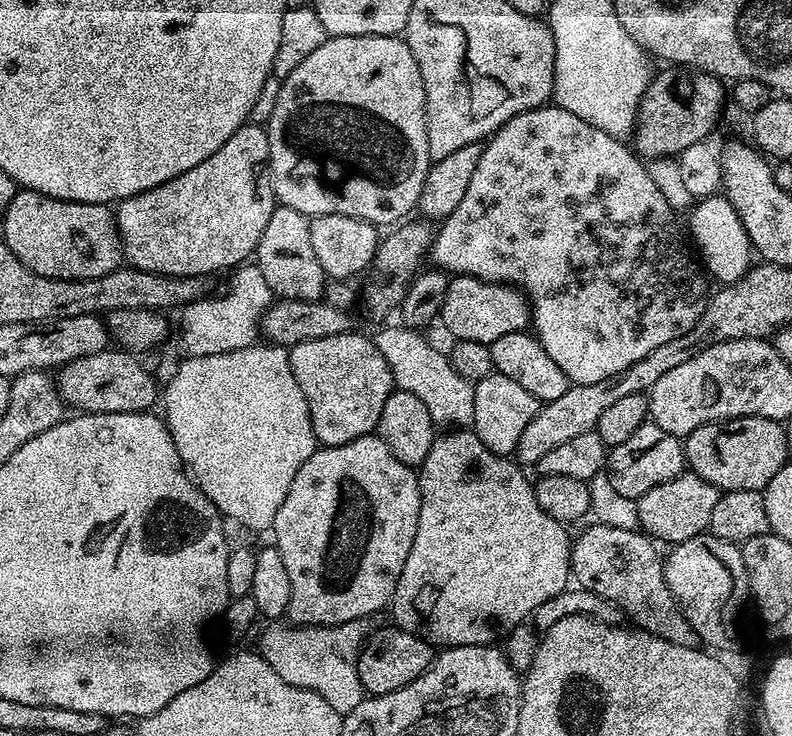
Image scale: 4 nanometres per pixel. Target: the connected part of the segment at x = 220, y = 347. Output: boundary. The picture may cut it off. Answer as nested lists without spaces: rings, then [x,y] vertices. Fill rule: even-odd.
[[[254,264],[240,269],[228,294],[220,298],[193,299],[182,312],[182,344],[188,356],[204,357],[248,348],[260,334],[260,321],[272,295],[265,276]]]

